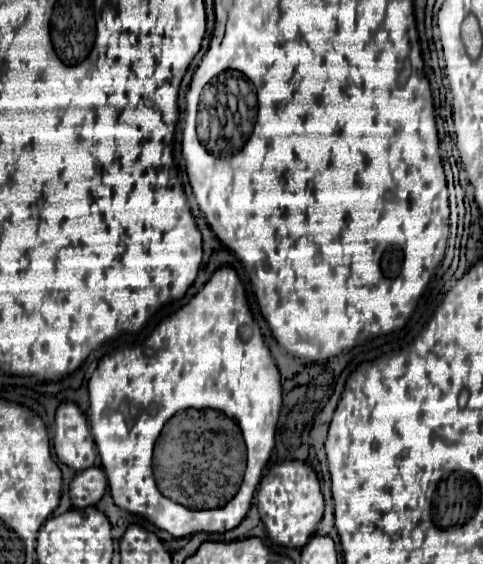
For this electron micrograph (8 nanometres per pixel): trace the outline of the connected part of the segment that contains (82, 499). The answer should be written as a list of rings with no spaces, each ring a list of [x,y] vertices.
[[[90,467],[80,473],[70,483],[70,499],[74,509],[84,509],[96,505],[108,487],[108,479],[100,467]]]

